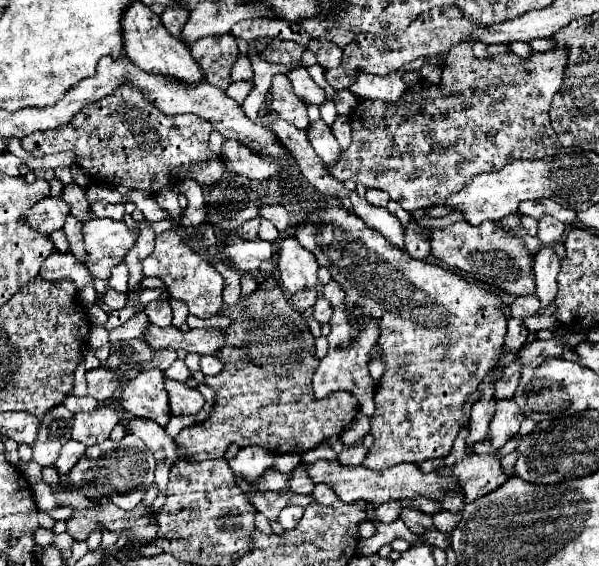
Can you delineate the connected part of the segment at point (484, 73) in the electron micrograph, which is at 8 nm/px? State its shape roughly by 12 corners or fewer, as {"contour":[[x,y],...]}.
{"contour":[[567,53],[477,59],[366,99],[329,169],[433,207],[561,147]]}

